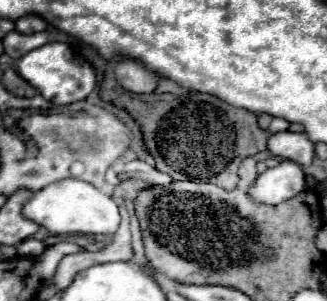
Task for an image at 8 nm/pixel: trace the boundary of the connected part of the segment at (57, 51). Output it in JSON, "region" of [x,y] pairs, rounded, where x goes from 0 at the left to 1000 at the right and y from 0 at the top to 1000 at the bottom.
{"region":[[[147,143],[135,156],[116,156],[61,196],[49,229],[159,349],[208,349],[251,336],[294,289],[294,229],[251,183],[239,183],[208,143]]]}

